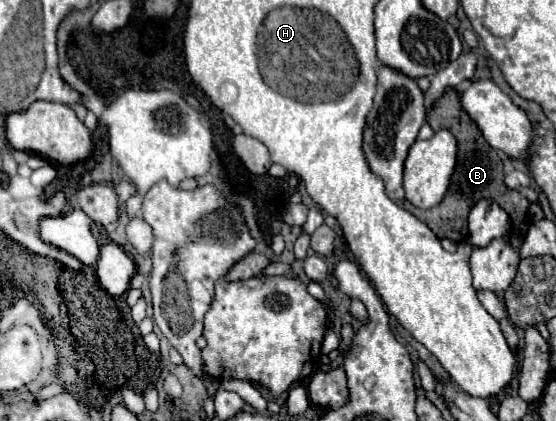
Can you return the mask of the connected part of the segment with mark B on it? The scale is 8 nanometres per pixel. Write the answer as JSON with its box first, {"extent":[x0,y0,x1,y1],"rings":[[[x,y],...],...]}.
{"extent":[403,88,531,248],"rings":[[[447,88],[447,92],[435,102],[435,108],[431,108],[429,112],[429,124],[433,130],[449,130],[451,134],[455,134],[457,142],[459,142],[459,156],[457,156],[457,168],[451,180],[451,186],[447,190],[447,196],[443,198],[443,202],[439,206],[433,206],[429,210],[415,210],[413,204],[403,202],[403,206],[413,214],[419,216],[419,220],[423,220],[439,238],[449,238],[453,242],[463,242],[467,236],[467,214],[473,208],[473,204],[479,198],[491,198],[493,202],[497,202],[509,216],[511,216],[511,232],[513,232],[513,246],[519,248],[521,244],[521,236],[527,232],[527,228],[531,226],[531,218],[527,212],[529,200],[523,198],[519,192],[507,188],[503,184],[503,160],[497,156],[497,152],[487,144],[487,140],[483,138],[483,134],[479,132],[477,124],[471,120],[471,116],[467,116],[467,112],[461,106],[461,92],[455,88]]]}

